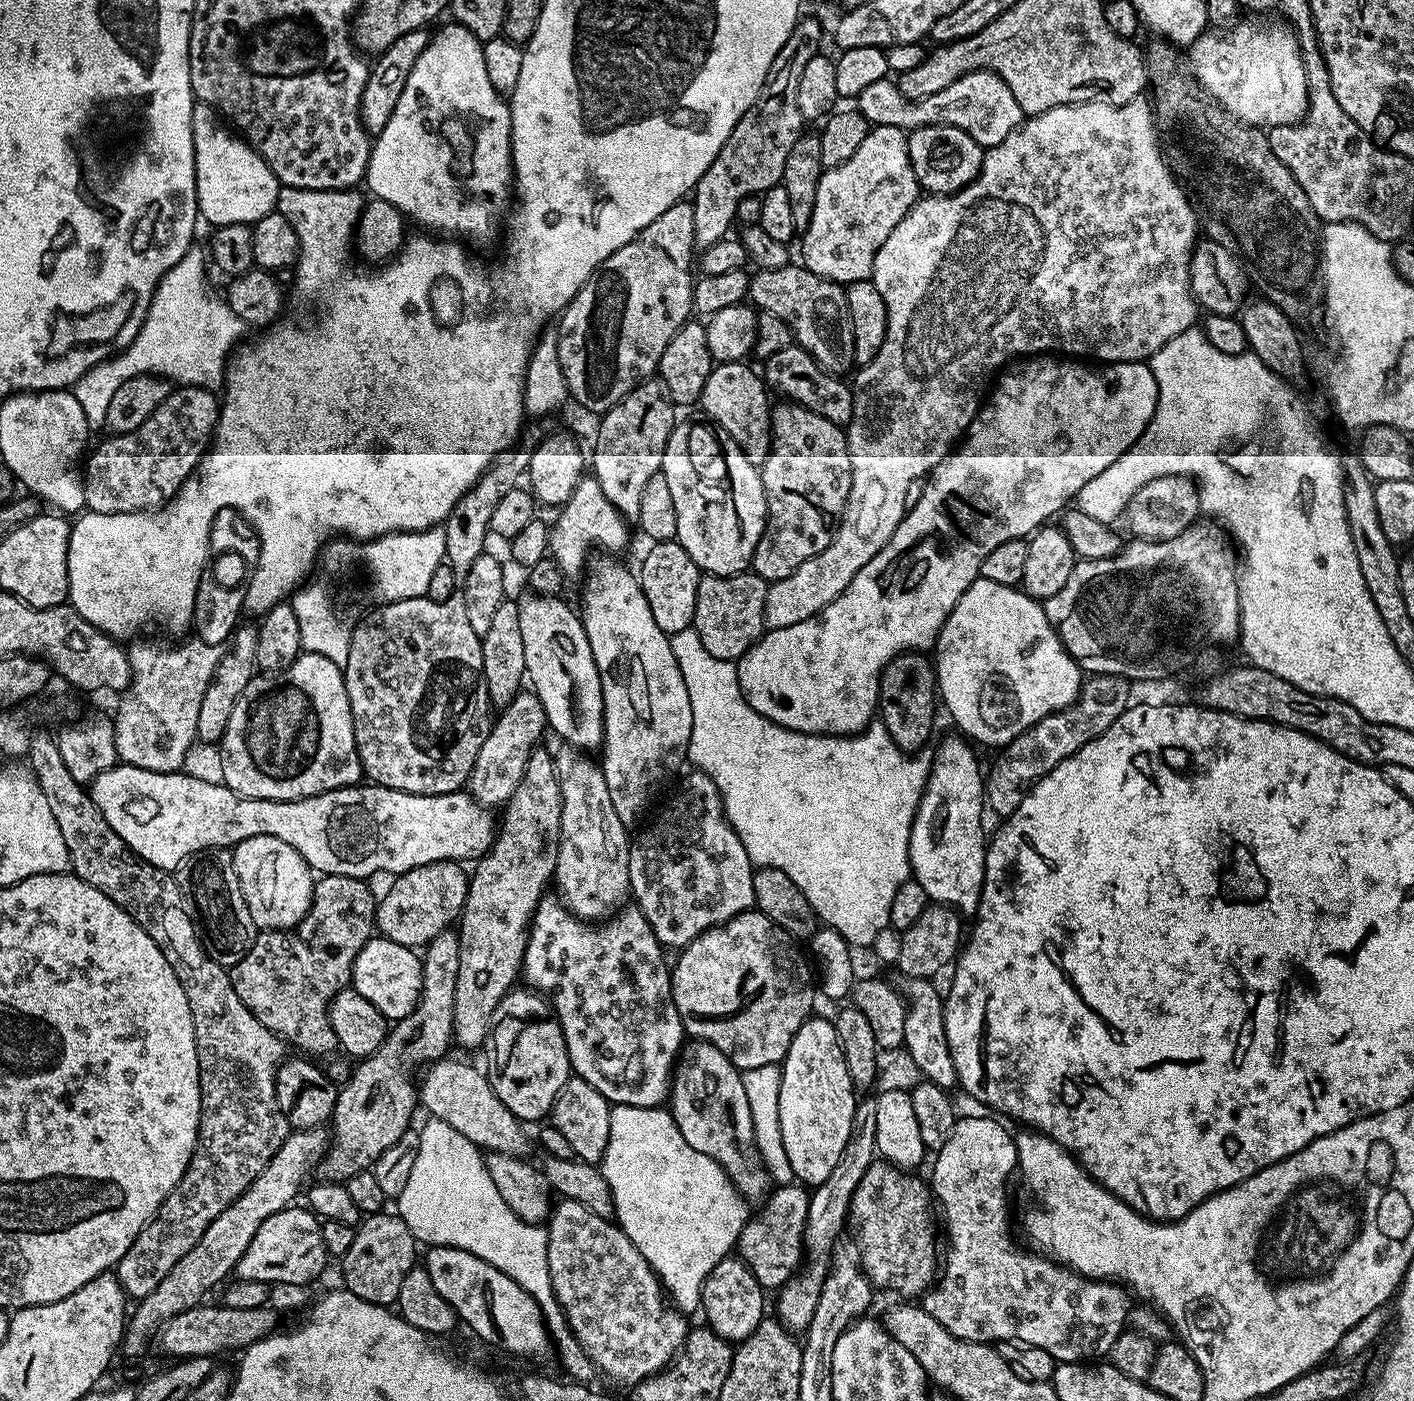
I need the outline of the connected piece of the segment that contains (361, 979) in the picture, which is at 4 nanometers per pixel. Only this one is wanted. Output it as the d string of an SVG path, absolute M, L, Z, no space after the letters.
M379 934L373 935L366 946L362 946L358 958L354 958L351 987L377 1008L385 1020L395 1022L406 1018L422 994L421 957L413 949L398 942L390 942Z

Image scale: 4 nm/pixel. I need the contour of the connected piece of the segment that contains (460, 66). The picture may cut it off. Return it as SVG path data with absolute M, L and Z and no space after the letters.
M448 22L445 28L440 28L429 39L426 50L418 56L418 62L414 64L414 70L410 72L410 78L406 80L406 86L402 90L402 98L398 98L398 106L394 106L394 114L390 114L390 122L375 137L372 145L372 153L368 159L368 174L366 185L373 197L392 203L398 210L404 213L409 221L417 220L421 229L432 234L455 234L457 237L469 236L472 240L488 240L500 228L500 219L509 211L508 203L514 200L514 177L512 174L512 109L509 101L490 84L486 70L486 58L484 57L484 45L475 34L466 30L466 26L455 22Z

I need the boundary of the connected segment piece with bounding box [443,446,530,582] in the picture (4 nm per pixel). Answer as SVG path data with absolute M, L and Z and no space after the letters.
M513 446L496 456L477 484L456 503L443 525L446 534L446 563L454 570L454 578L458 582L463 582L468 577L470 566L474 566L474 561L486 550L487 544L484 543L490 540L492 530L490 518L494 518L494 509L498 507L498 502L502 502L505 494L514 490L525 479L530 452L527 447L520 447Z

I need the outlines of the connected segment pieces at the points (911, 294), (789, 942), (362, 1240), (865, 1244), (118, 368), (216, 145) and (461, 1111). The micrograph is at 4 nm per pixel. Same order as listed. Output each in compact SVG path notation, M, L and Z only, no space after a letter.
M1144 98L1125 104L1108 104L1104 99L1084 100L1080 104L1059 104L1036 116L1028 116L1019 128L1002 138L1002 142L985 151L982 170L974 182L948 196L928 194L917 200L906 218L894 226L894 234L882 242L874 258L874 270L870 279L886 302L888 321L886 338L878 354L859 369L856 384L852 388L852 420L846 425L852 467L852 489L848 495L848 505L844 507L844 514L836 525L830 546L822 550L822 554L814 554L814 558L802 562L794 574L769 583L765 625L768 628L781 628L794 626L794 622L806 622L806 618L830 606L830 602L834 602L834 598L838 598L838 594L850 586L850 578L854 578L854 574L858 574L858 570L862 570L862 566L866 566L866 562L870 562L870 558L874 558L874 554L878 554L878 550L890 542L894 530L898 530L906 511L904 503L910 482L924 480L938 466L938 462L946 459L948 453L957 447L958 441L967 433L973 418L980 411L990 381L1009 362L1037 354L1067 354L1072 358L1091 358L1096 362L1144 362L1159 348L1166 346L1170 338L1193 327L1197 323L1198 305L1190 286L1190 262L1197 243L1196 209L1185 185L1172 171L1172 165L1162 151L1152 105Z
M749 910L730 918L725 924L717 924L715 928L706 930L701 936L689 942L685 948L679 949L677 956L680 957L677 958L676 964L674 960L670 971L672 974L674 1006L678 1006L678 1014L684 1023L685 1033L692 1040L704 1040L707 1044L714 1045L722 1054L726 1054L726 1058L730 1058L730 1062L735 1068L741 1069L748 1074L751 1074L758 1066L780 1064L790 1050L790 1042L794 1042L794 1034L798 1034L798 1030L813 1015L812 1003L815 1002L816 996L818 1000L818 992L814 987L813 965L805 953L805 957L800 953L800 948L796 944L799 944L797 937L791 936L786 930L782 930L782 926L778 926L778 922L766 918L766 914L762 914L759 910Z
M381 1210L365 1215L356 1228L354 1242L350 1242L350 1250L346 1250L342 1258L343 1287L366 1302L385 1306L396 1304L398 1294L402 1290L402 1278L406 1278L406 1274L418 1260L418 1241L408 1228L408 1223L399 1214L389 1212Z
M873 1162L866 1174L862 1174L862 1182L858 1182L852 1194L850 1228L852 1224L852 1232L856 1235L854 1252L860 1268L877 1289L893 1288L900 1298L916 1298L932 1287L934 1273L938 1268L936 1236L932 1233L932 1212L934 1216L934 1197L929 1185L925 1181L923 1184L916 1174L909 1174L887 1162Z
M189 248L188 253L160 279L148 307L148 316L132 345L94 365L89 372L82 374L82 378L78 378L74 391L78 403L82 405L82 414L86 414L89 429L104 428L112 395L118 391L118 386L122 386L122 382L126 382L126 378L159 373L160 364L200 364L199 383L209 390L221 387L230 353L241 339L240 331L245 331L246 326L242 318L230 310L227 299L220 297L219 300L212 293L208 285L210 264L205 253L203 256L198 248Z
M193 103L192 137L196 167L196 207L203 219L205 216L212 226L251 226L274 211L282 187L280 179L268 169L268 163L254 151L251 144L241 139L221 119L215 108L208 104Z
M452 1059L437 1060L423 1069L424 1081L421 1079L418 1084L418 1100L423 1111L425 1108L429 1117L446 1122L446 1126L454 1126L458 1134L481 1150L523 1157L528 1148L525 1125L513 1112L506 1110L502 1098L494 1094L487 1075L481 1069L479 1072L472 1064Z

